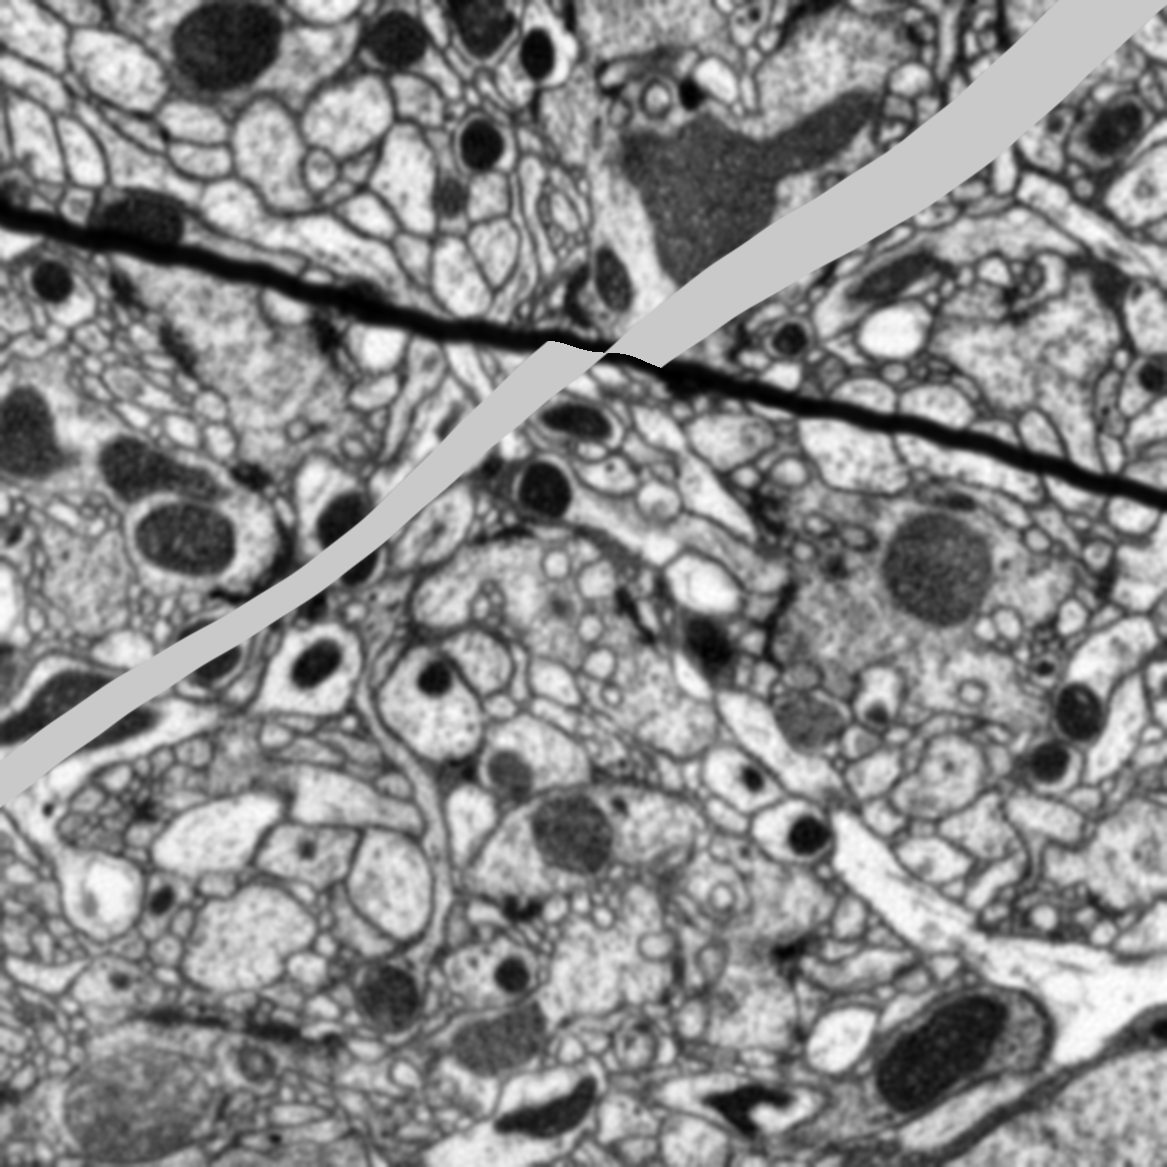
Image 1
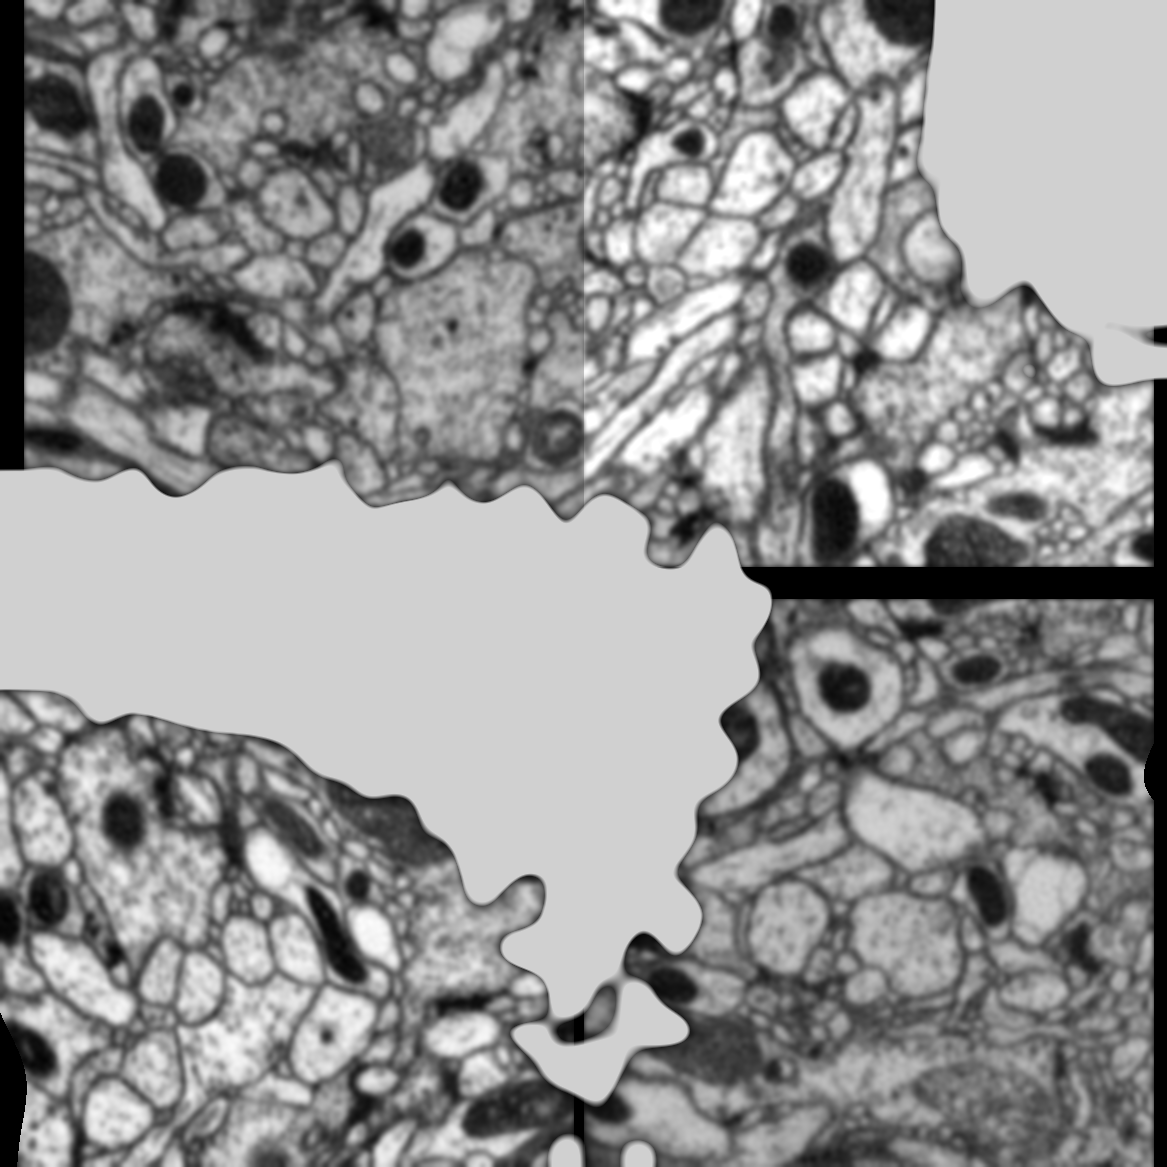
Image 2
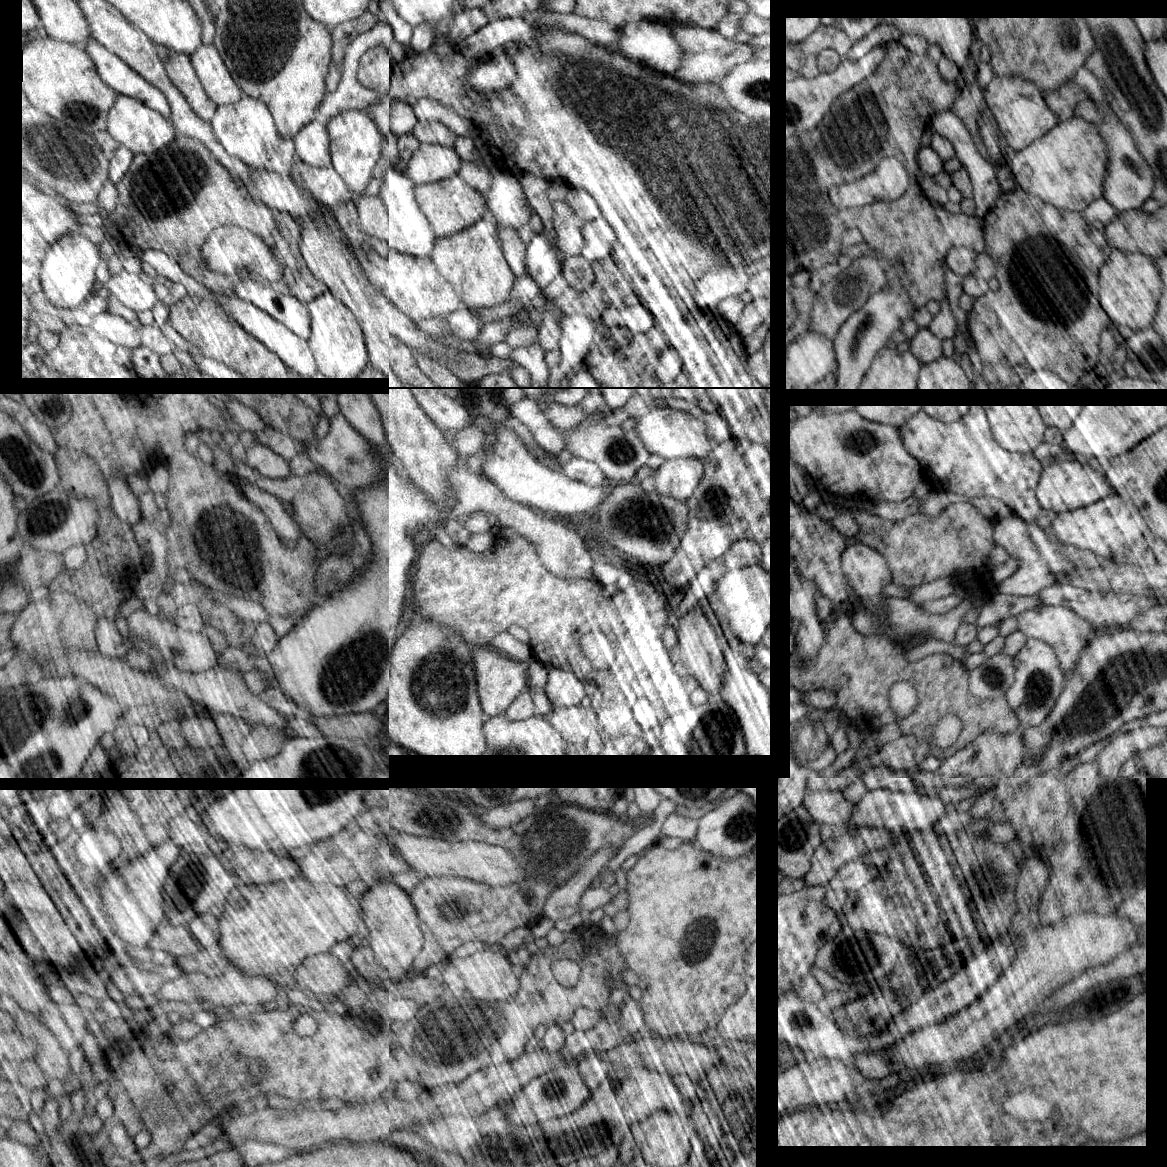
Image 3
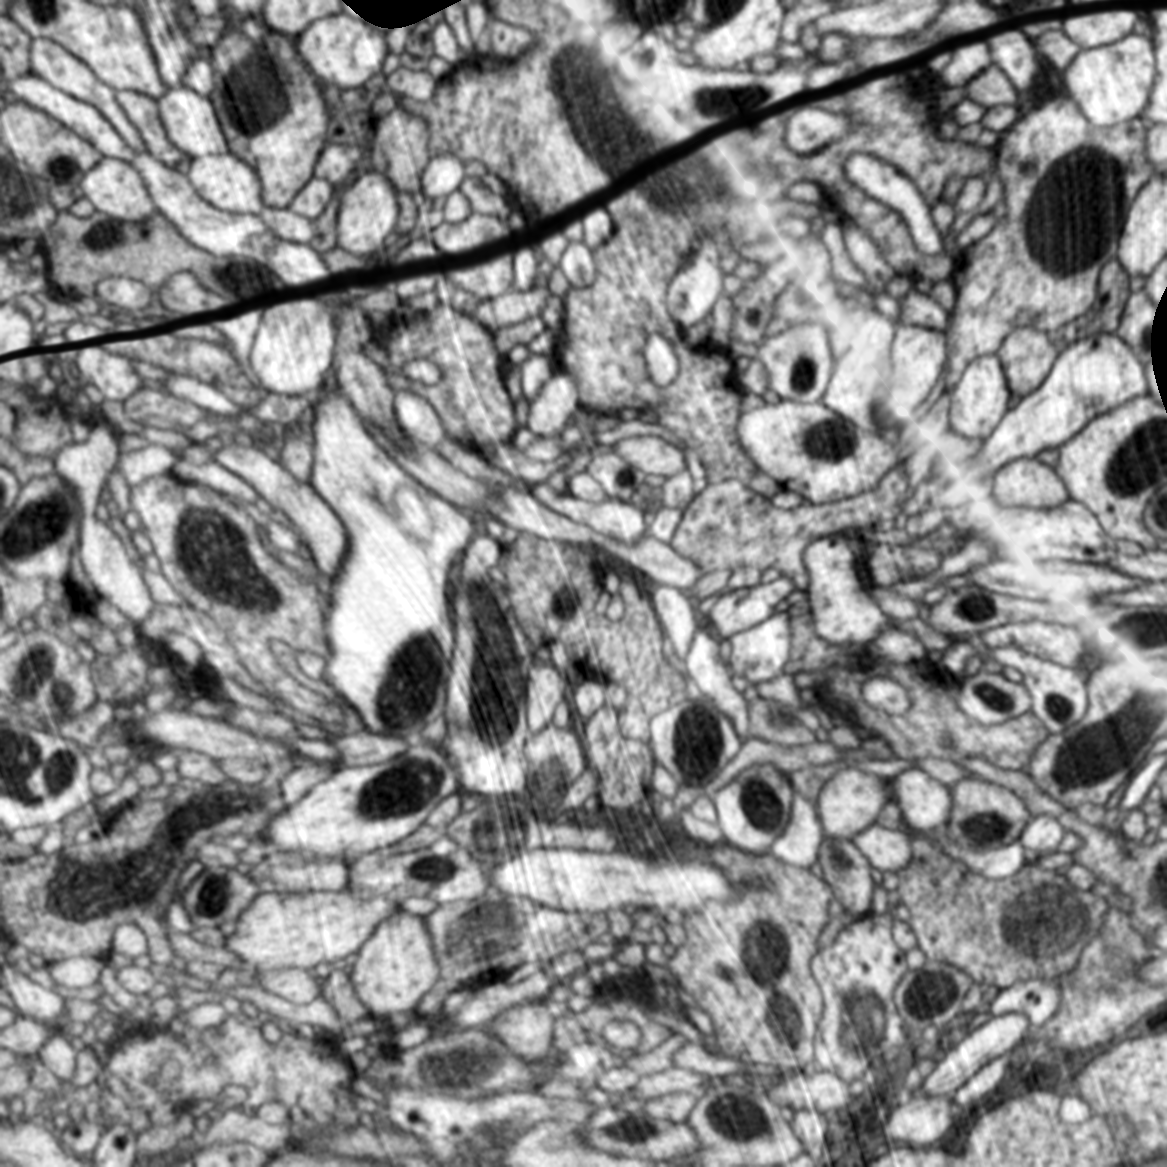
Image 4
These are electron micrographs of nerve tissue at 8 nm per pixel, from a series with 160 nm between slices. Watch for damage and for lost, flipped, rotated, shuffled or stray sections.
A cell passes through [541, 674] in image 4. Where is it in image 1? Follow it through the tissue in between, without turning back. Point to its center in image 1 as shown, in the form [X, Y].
[488, 663]

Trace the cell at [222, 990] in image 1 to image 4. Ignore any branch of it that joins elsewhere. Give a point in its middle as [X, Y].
[296, 931]

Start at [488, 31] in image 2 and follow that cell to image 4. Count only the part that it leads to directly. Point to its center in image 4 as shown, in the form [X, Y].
[736, 611]

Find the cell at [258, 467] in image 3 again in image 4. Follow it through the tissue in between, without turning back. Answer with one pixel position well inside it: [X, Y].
[319, 525]

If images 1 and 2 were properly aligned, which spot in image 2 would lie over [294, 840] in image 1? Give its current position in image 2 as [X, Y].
[876, 862]

